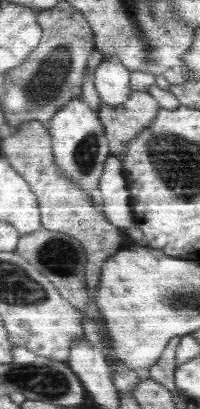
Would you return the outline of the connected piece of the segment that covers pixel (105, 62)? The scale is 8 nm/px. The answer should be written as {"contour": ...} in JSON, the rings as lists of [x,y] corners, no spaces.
{"contour":[[[104,57],[95,70],[95,89],[102,103],[123,105],[130,96],[131,72],[116,57]]]}

